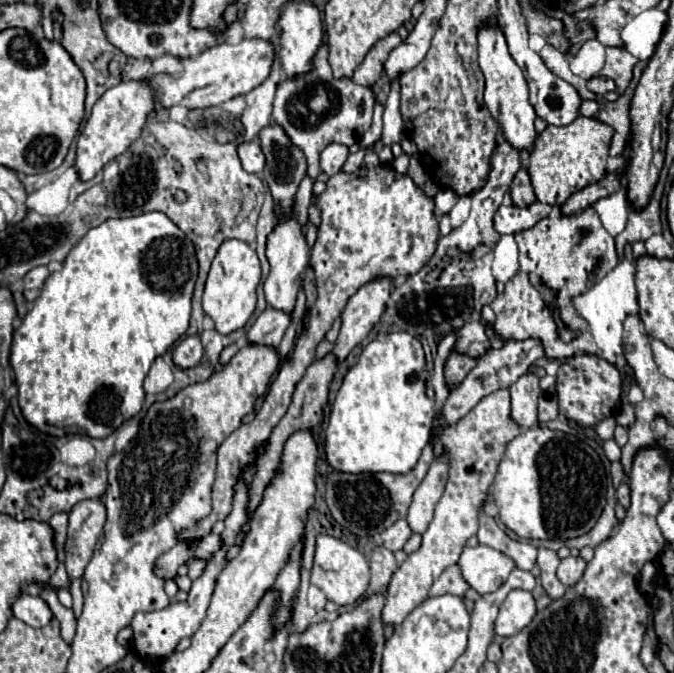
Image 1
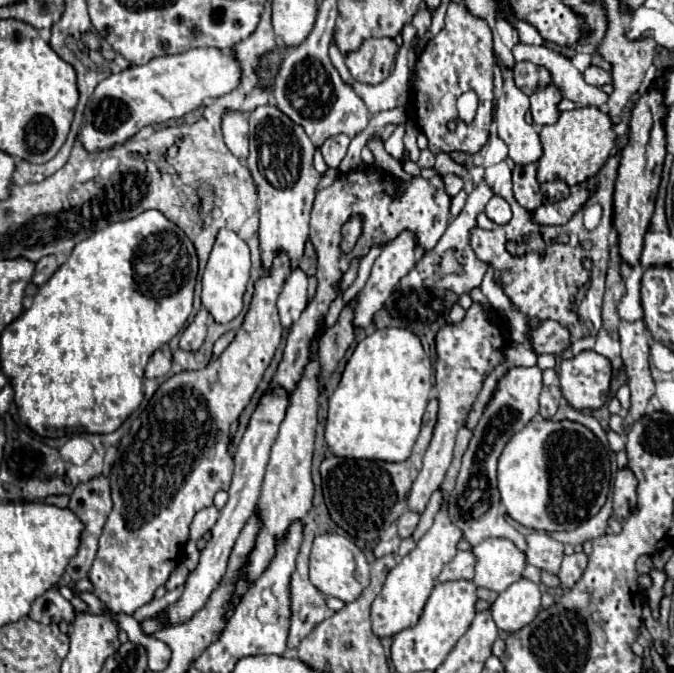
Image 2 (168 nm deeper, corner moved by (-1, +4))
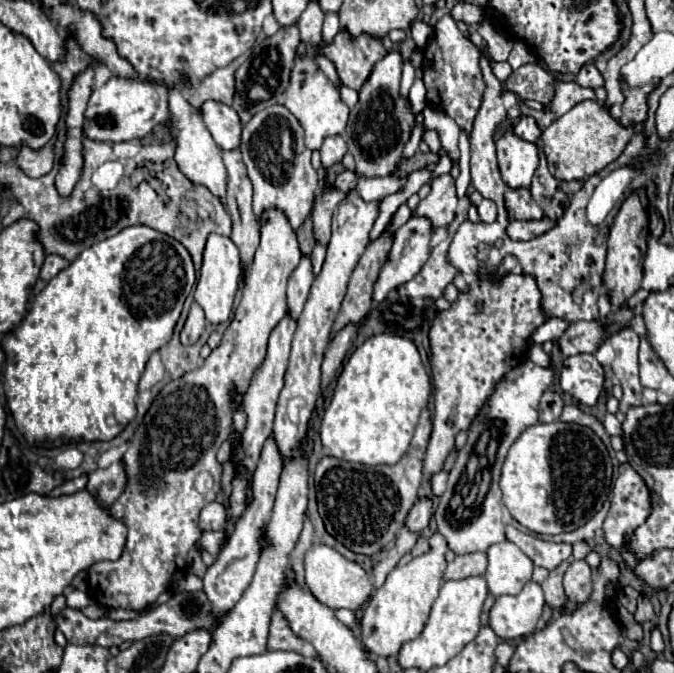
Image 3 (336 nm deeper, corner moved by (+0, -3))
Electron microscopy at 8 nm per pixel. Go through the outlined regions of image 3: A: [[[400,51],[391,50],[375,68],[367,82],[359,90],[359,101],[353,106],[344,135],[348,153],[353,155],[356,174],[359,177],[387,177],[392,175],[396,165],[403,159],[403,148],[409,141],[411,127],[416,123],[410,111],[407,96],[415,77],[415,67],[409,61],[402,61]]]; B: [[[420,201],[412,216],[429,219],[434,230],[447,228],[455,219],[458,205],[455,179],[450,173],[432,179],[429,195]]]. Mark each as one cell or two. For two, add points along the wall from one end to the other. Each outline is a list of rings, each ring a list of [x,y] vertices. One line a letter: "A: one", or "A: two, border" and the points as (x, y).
A: two, border (402, 61), (399, 93), (406, 98)
B: one

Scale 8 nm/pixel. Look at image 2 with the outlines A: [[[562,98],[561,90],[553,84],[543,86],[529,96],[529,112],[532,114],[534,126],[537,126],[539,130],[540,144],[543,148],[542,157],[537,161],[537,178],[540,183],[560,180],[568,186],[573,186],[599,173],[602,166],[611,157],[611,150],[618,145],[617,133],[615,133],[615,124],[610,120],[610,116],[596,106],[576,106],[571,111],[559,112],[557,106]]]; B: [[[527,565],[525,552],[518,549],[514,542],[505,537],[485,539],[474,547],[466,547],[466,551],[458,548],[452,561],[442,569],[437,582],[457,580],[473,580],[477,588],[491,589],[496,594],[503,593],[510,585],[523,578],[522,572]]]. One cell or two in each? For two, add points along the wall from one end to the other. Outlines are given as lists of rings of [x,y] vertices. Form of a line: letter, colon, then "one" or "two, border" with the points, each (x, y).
A: two, border (559, 112), (554, 122), (544, 124), (538, 129)
B: two, border (470, 547), (475, 560), (473, 579)

